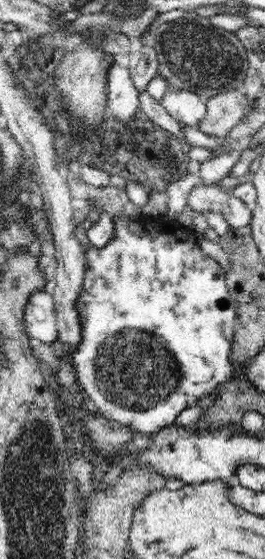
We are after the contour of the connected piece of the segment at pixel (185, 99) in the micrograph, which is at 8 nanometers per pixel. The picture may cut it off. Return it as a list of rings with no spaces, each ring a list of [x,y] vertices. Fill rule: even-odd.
[[[181,89],[172,90],[160,103],[177,121],[191,128],[200,129],[207,113],[203,96]]]

